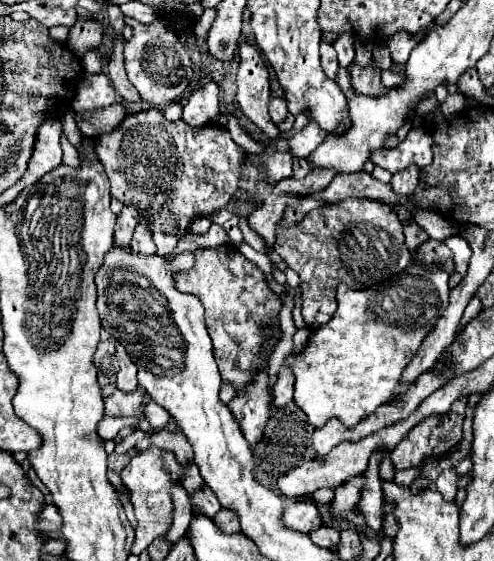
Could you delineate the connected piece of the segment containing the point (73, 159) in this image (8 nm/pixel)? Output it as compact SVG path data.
M62 135L62 149L64 149L64 165L68 165L68 167L74 167L74 169L80 169L80 155L78 155L78 151L66 141L66 137Z

